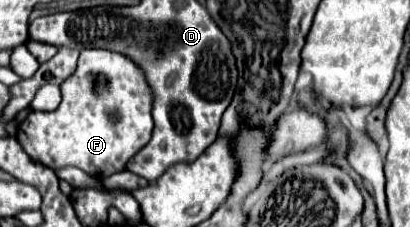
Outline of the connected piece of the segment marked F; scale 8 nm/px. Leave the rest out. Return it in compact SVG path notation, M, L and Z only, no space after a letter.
M83 49L73 77L67 77L61 83L61 93L63 101L55 111L31 111L17 131L21 147L29 153L29 157L43 163L45 167L55 171L63 167L79 167L85 171L85 167L89 167L93 171L89 175L109 177L117 171L123 171L127 161L151 139L151 89L145 87L145 77L127 57L107 49Z

